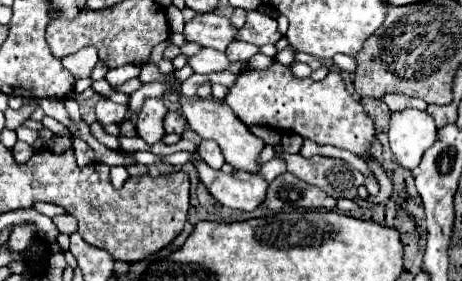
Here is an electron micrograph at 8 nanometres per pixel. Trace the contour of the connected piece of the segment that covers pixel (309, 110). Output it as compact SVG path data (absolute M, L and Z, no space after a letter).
M275 62L265 72L245 70L237 76L233 86L227 88L225 102L247 126L261 124L295 132L317 144L345 148L357 156L365 156L369 152L369 144L375 132L373 122L363 112L363 106L347 92L341 76L335 72L331 72L321 82L313 82L311 78L293 78L287 66L279 62Z

